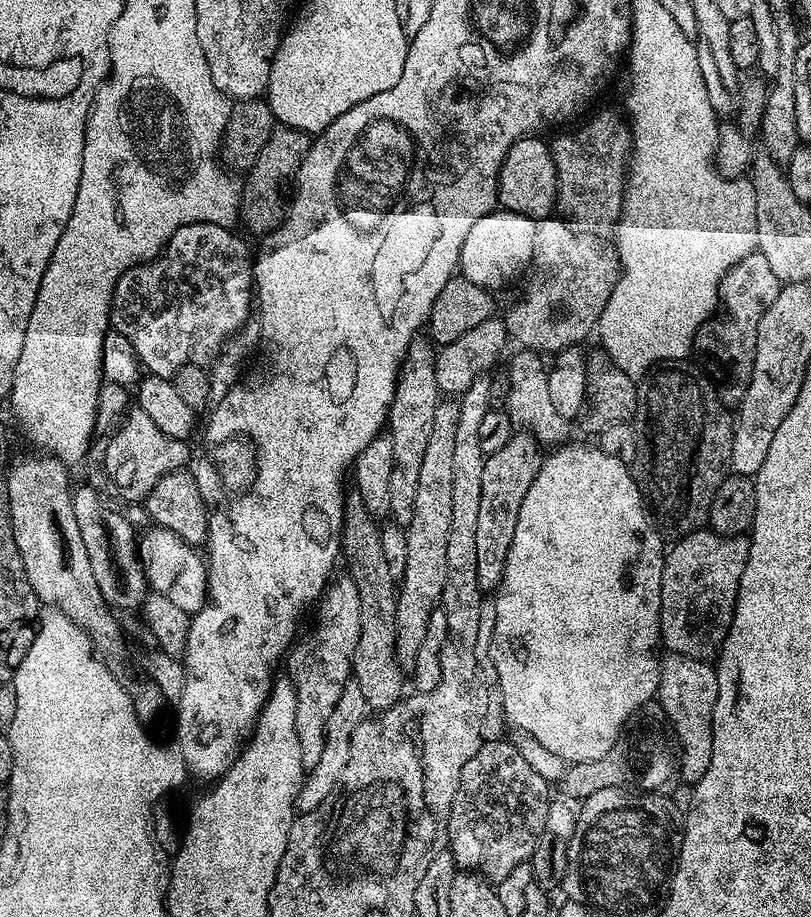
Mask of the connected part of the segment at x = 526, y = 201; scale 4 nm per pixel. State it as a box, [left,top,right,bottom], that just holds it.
[496,135,557,221]

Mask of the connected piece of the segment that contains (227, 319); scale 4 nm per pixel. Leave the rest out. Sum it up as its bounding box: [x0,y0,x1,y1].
[110,222,254,378]

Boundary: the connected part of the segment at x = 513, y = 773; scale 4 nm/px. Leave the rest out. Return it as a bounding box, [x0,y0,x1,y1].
[448,740,549,882]

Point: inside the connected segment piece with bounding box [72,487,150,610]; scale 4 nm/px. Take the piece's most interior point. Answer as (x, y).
(120, 575)

